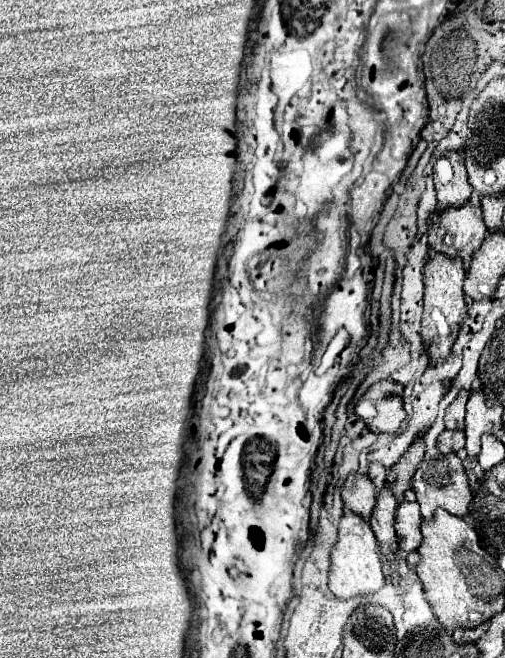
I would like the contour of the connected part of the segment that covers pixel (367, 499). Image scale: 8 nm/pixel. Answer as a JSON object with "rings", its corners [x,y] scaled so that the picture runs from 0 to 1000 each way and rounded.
{"rings":[[[691,719],[675,740],[675,755],[679,755],[683,771],[691,771],[691,777],[715,783],[719,789],[727,789],[739,780],[743,740],[727,722]]]}

